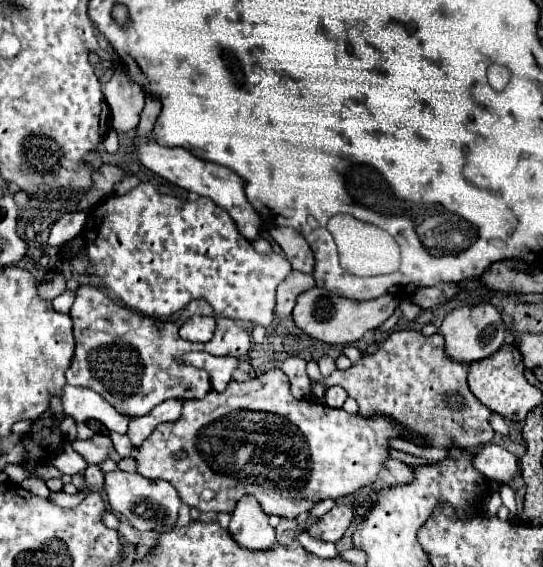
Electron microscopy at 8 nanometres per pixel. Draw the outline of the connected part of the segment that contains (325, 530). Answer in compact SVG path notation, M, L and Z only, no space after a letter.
M340 504L340 506L334 506L330 512L326 512L326 516L318 518L316 522L312 522L306 528L306 532L312 538L336 544L342 538L342 534L346 532L346 528L352 522L352 518L354 518L352 504Z

